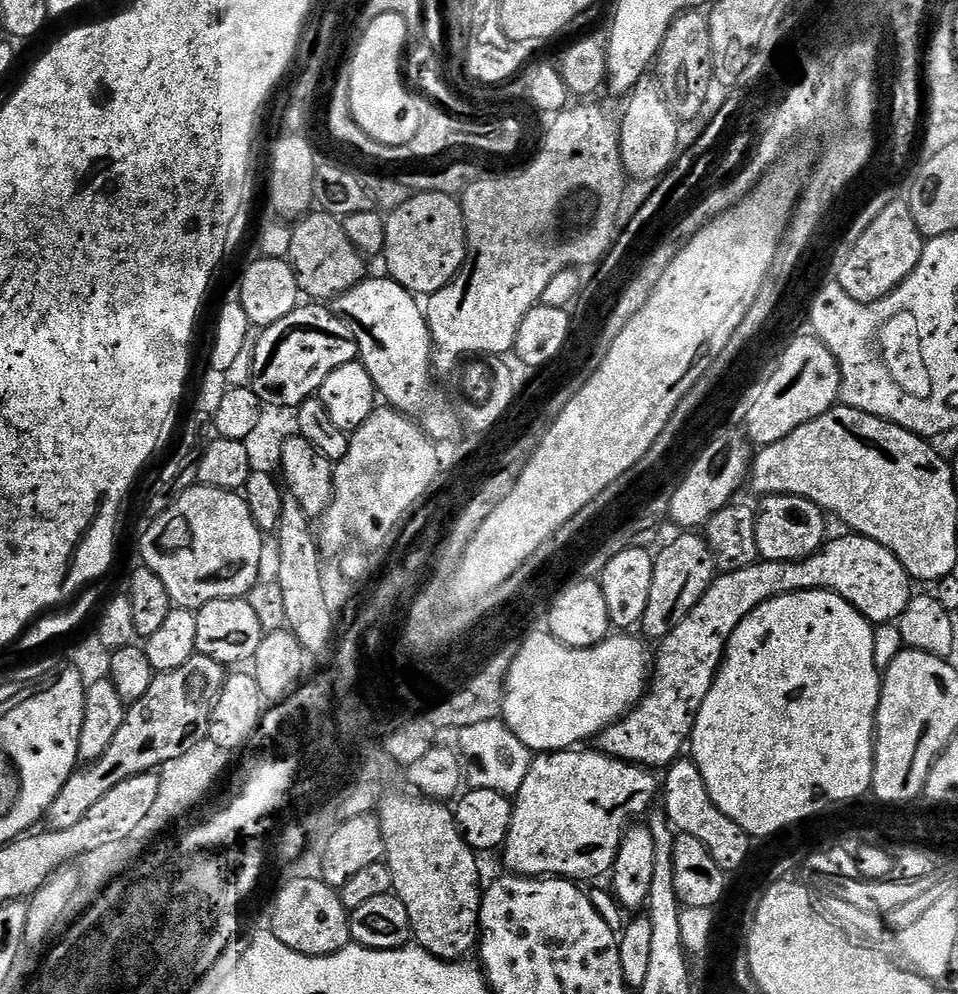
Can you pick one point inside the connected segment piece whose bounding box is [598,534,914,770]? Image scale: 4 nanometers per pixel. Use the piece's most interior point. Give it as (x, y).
(861, 571)

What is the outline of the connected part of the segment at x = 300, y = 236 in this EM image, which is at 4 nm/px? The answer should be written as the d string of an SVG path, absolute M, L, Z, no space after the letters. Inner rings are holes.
M312 210L295 221L287 255L301 293L312 302L331 302L366 278L365 257L346 238L344 225L329 212Z

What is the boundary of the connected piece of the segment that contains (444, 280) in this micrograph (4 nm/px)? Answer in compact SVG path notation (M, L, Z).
M418 192L405 205L387 213L386 242L382 260L388 263L387 275L420 298L442 290L460 273L468 252L464 234L464 211L455 196Z

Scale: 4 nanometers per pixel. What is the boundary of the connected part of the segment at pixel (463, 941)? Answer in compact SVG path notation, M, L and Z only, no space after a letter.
M385 795L378 805L384 835L384 860L392 875L392 892L406 906L415 943L440 960L460 962L478 944L480 931L480 864L477 853L464 841L451 807L427 798Z

